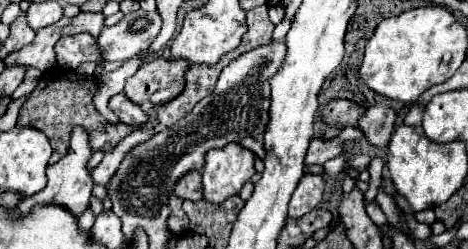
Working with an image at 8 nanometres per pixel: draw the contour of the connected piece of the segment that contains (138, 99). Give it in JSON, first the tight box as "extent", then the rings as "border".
{"extent":[124,57,188,105],"border":[[[156,57],[152,61],[146,61],[132,77],[126,79],[124,95],[136,105],[142,105],[146,101],[154,105],[166,103],[182,91],[182,75],[186,73],[186,67],[188,65],[182,59],[166,61],[162,57]]]}

